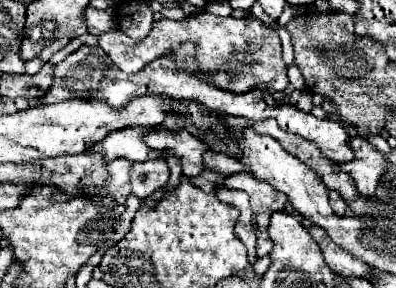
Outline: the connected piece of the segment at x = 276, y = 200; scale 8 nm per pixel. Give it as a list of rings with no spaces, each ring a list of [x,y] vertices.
[[[236,173],[230,179],[226,179],[228,189],[240,189],[250,195],[250,205],[254,211],[253,223],[255,233],[258,233],[258,257],[264,257],[272,251],[272,241],[268,237],[268,225],[270,217],[276,211],[284,211],[286,195],[274,189],[272,185],[266,185],[266,181],[258,181],[250,173]]]

